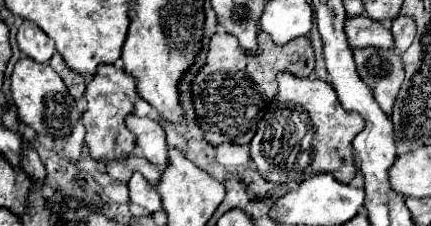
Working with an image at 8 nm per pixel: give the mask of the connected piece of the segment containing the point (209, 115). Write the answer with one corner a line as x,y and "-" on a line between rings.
217,33
211,39
207,53
207,65
193,81
197,121
205,133
205,139
213,145
235,143
249,145
255,137
255,113
259,107
271,103
277,97
275,77
279,73
291,73
295,77
309,77
315,69
315,53
307,37
293,39
287,45
275,45
267,33
259,33
259,51
249,53
239,47
237,39
227,33

